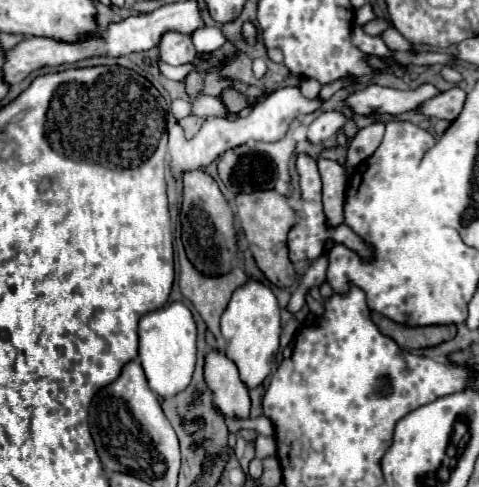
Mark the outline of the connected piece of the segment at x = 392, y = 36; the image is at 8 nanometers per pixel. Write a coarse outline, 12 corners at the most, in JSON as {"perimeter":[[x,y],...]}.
{"perimeter":[[386,29],[382,35],[390,49],[412,49],[410,43],[394,29]]}

